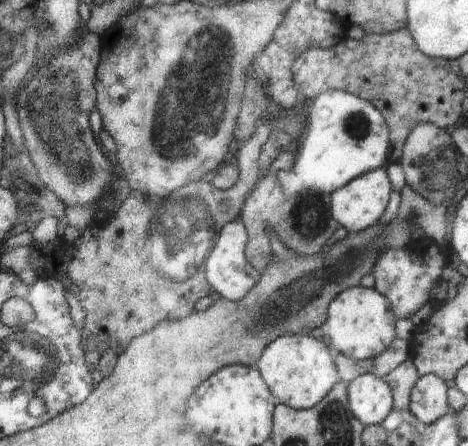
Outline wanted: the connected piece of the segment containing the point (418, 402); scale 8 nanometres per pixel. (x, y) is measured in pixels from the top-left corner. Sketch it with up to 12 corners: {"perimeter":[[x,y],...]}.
{"perimeter":[[422,375],[409,411],[425,425],[448,414],[446,384]]}

